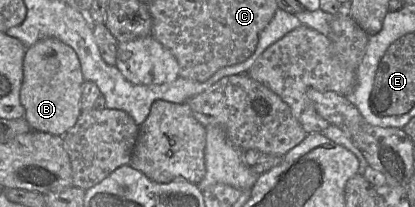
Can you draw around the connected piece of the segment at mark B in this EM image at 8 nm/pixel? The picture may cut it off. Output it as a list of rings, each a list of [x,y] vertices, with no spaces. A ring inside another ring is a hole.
[[[45,38],[26,48],[19,91],[24,118],[32,131],[64,136],[77,121],[84,78],[75,51],[55,38]]]

